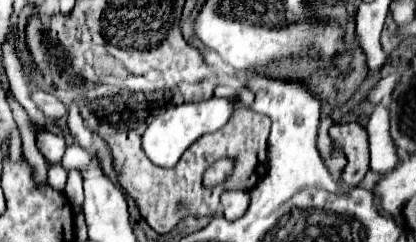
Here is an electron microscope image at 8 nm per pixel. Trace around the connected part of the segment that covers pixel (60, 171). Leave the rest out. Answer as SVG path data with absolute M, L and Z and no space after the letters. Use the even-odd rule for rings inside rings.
M48 164L48 184L62 192L64 186L66 186L66 170L62 166Z

